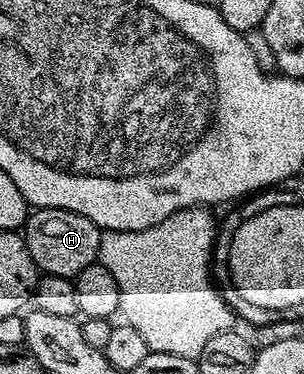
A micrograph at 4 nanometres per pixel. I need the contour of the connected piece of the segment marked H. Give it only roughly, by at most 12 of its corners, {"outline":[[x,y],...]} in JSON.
{"outline":[[62,208],[28,213],[38,273],[77,277],[98,263],[101,233]]}

